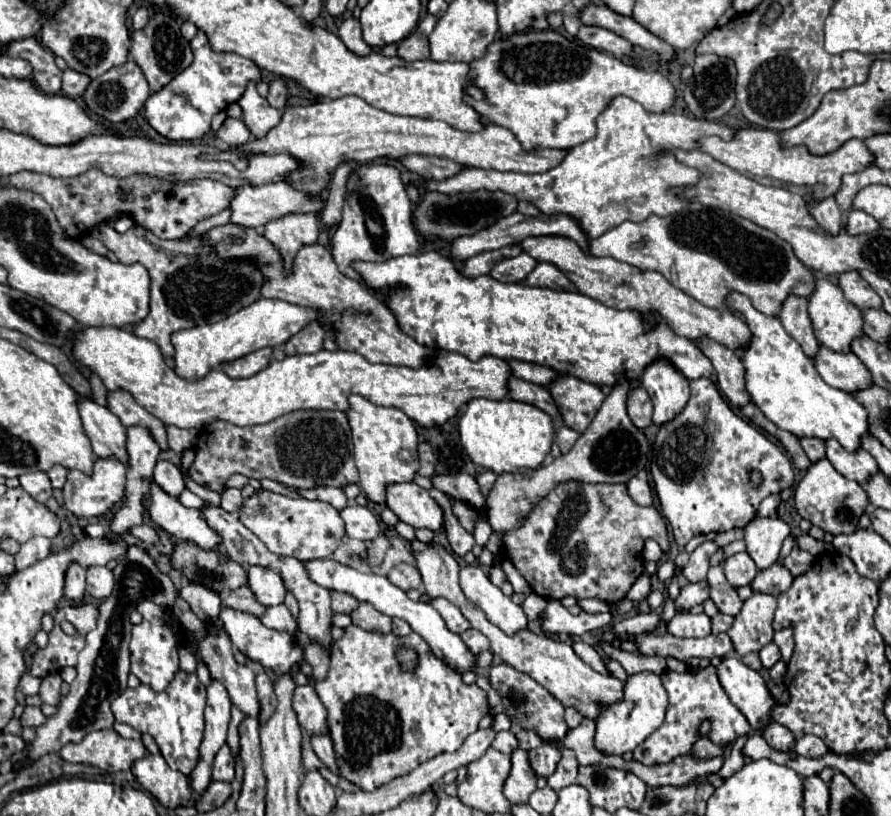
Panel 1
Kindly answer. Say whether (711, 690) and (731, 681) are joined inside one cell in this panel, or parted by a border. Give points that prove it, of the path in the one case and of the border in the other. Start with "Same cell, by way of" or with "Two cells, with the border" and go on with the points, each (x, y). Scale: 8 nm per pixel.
Two cells, with the border (715, 667), (720, 685), (724, 688), (726, 695), (746, 716), (753, 730)

